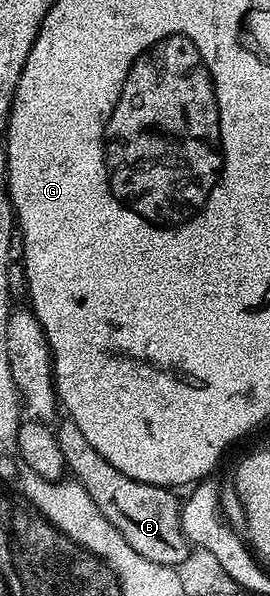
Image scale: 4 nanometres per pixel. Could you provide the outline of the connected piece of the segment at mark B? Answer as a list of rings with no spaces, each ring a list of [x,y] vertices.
[[[68,417],[62,420],[55,430],[58,446],[66,461],[66,470],[89,492],[98,510],[124,535],[133,551],[140,552],[153,563],[176,567],[180,565],[191,552],[190,544],[181,529],[180,498],[177,499],[166,486],[141,483],[118,471],[90,446],[89,439],[85,438],[77,423]]]

